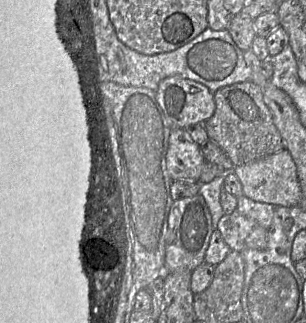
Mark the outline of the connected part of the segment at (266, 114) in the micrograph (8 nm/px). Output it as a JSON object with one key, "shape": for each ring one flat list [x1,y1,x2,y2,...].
{"shape":[[248,80,222,87,214,92,215,111,204,122,210,140,226,153,235,167,260,160,284,148,261,88]]}

